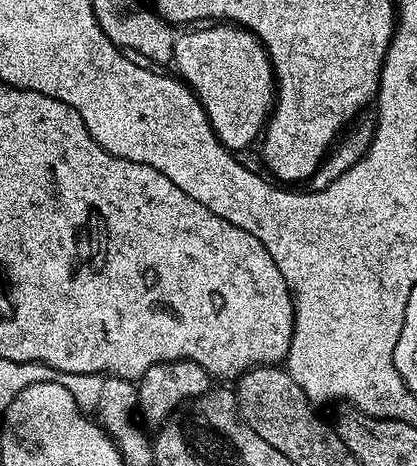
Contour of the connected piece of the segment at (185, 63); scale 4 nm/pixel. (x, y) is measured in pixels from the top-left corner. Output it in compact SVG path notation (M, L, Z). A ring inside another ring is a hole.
M229 23L197 27L176 36L172 66L178 78L196 94L221 144L230 152L249 146L262 134L275 103L275 78L264 45L249 30Z

